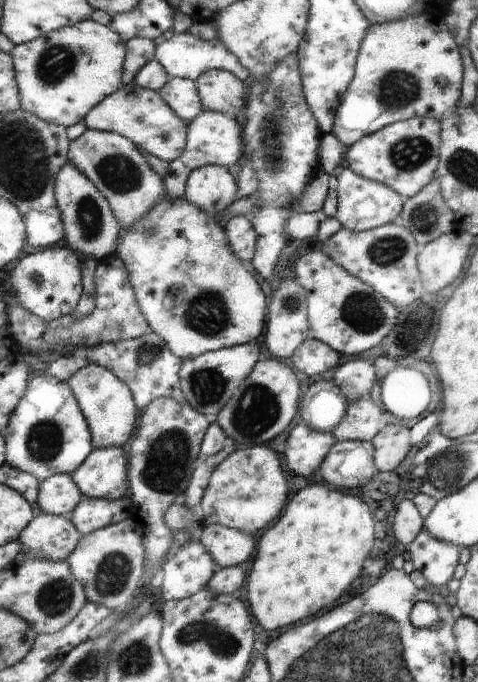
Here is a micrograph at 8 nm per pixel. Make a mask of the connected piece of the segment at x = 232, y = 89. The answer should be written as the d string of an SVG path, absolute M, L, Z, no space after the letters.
M211 70L211 72L205 72L197 80L197 84L207 110L223 112L233 118L239 118L239 116L243 118L247 88L239 76L227 70Z

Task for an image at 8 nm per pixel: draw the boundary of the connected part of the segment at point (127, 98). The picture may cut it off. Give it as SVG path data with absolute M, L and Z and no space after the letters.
M125 84L119 92L103 100L99 108L95 108L87 120L85 120L87 130L97 130L97 132L115 132L121 136L127 136L133 140L145 154L157 156L169 164L179 160L187 152L187 140L189 140L189 122L183 120L171 104L161 96L157 90L145 90L141 86Z

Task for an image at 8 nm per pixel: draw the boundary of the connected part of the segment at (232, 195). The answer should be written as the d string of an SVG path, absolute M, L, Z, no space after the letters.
M227 166L197 168L187 180L185 194L193 206L205 210L211 218L225 212L241 198L239 182Z

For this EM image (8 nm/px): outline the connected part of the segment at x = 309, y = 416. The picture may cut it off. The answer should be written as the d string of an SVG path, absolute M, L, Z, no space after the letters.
M319 380L309 386L303 396L301 418L317 432L335 432L335 428L345 420L349 408L349 398L339 390L335 380Z

